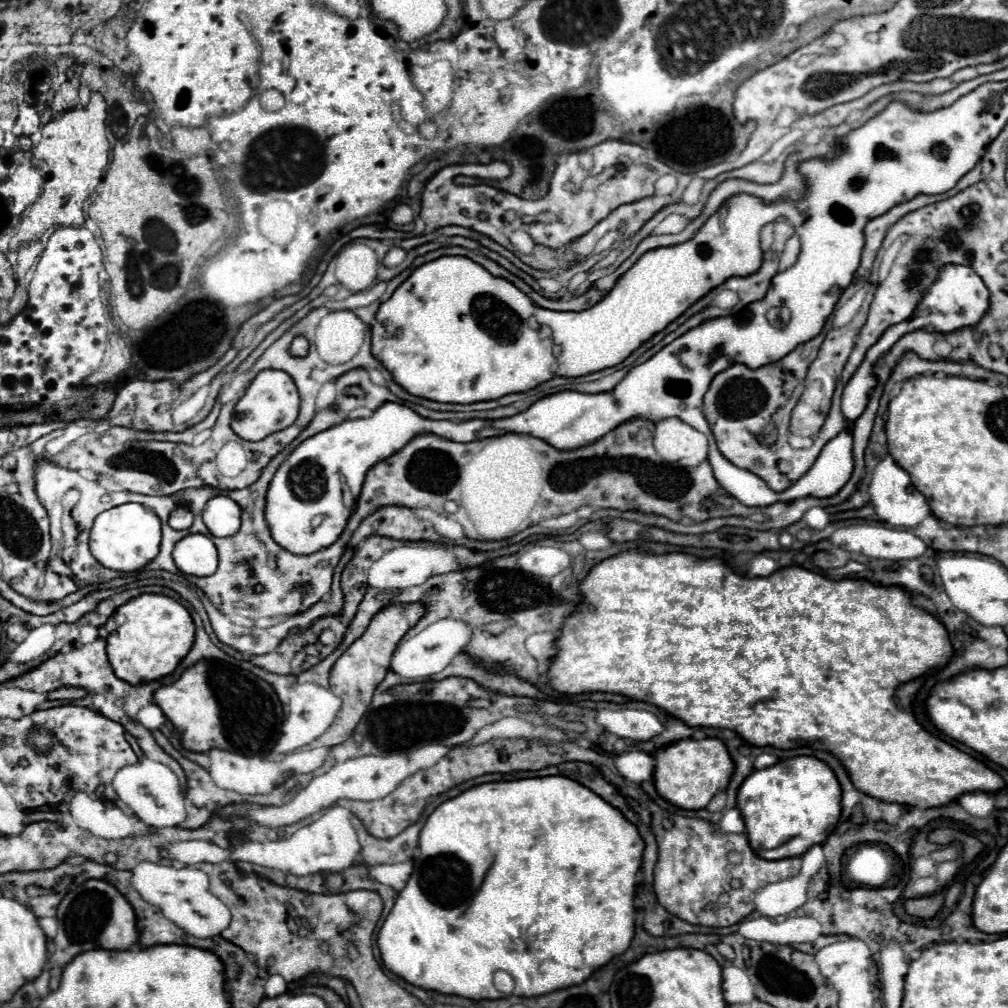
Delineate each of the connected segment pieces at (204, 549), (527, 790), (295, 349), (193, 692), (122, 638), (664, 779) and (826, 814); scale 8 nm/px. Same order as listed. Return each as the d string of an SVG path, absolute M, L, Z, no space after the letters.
M186 535L174 547L174 561L186 575L212 575L218 565L218 553L210 537Z
M562 775L536 777L536 779L484 783L472 787L460 793L458 797L444 801L440 807L436 807L434 813L428 817L426 825L422 827L420 879L416 879L422 893L400 893L396 897L392 911L388 913L378 933L378 949L382 964L416 987L460 995L474 1001L510 996L536 997L536 995L552 993L556 989L580 985L596 969L604 967L612 957L622 955L634 937L634 891L636 891L636 873L642 865L642 851L644 851L644 841L638 835L636 827L620 811L616 811L616 807L612 807L596 793L592 793L590 789L568 777Z
M297 336L290 347L290 353L296 357L305 357L309 351L309 343L303 336Z
M202 659L178 681L154 691L154 703L180 733L184 749L206 753L214 747L240 755L268 755L280 737L282 705L272 685L236 665Z
M144 593L120 605L106 621L106 653L114 673L132 683L146 683L170 675L176 665L186 657L194 643L194 621L190 611L176 599L166 595Z
M710 737L700 741L682 739L672 745L660 747L654 753L654 761L654 787L658 795L680 809L704 809L718 791L726 789L734 771L734 763L728 755L726 745L720 739Z
M792 757L752 771L738 789L736 807L744 817L752 851L762 859L786 859L826 841L840 817L840 795L838 779L826 763L816 757Z

